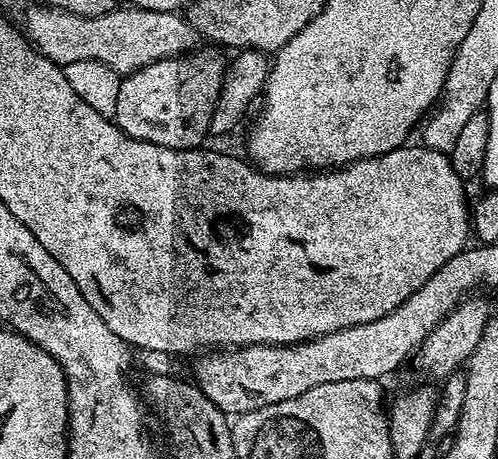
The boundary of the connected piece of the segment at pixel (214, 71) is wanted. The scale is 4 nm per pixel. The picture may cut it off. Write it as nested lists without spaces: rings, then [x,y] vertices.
[[[198,47],[196,50],[186,52],[183,56],[172,56],[166,60],[160,60],[154,64],[143,66],[139,70],[122,75],[121,85],[119,86],[119,98],[115,102],[115,114],[112,119],[126,132],[131,138],[142,140],[143,142],[155,142],[155,146],[167,146],[168,148],[199,148],[202,147],[209,136],[209,126],[211,124],[211,114],[215,110],[215,102],[221,97],[221,83],[225,77],[226,57],[221,57],[222,53],[216,47]]]

